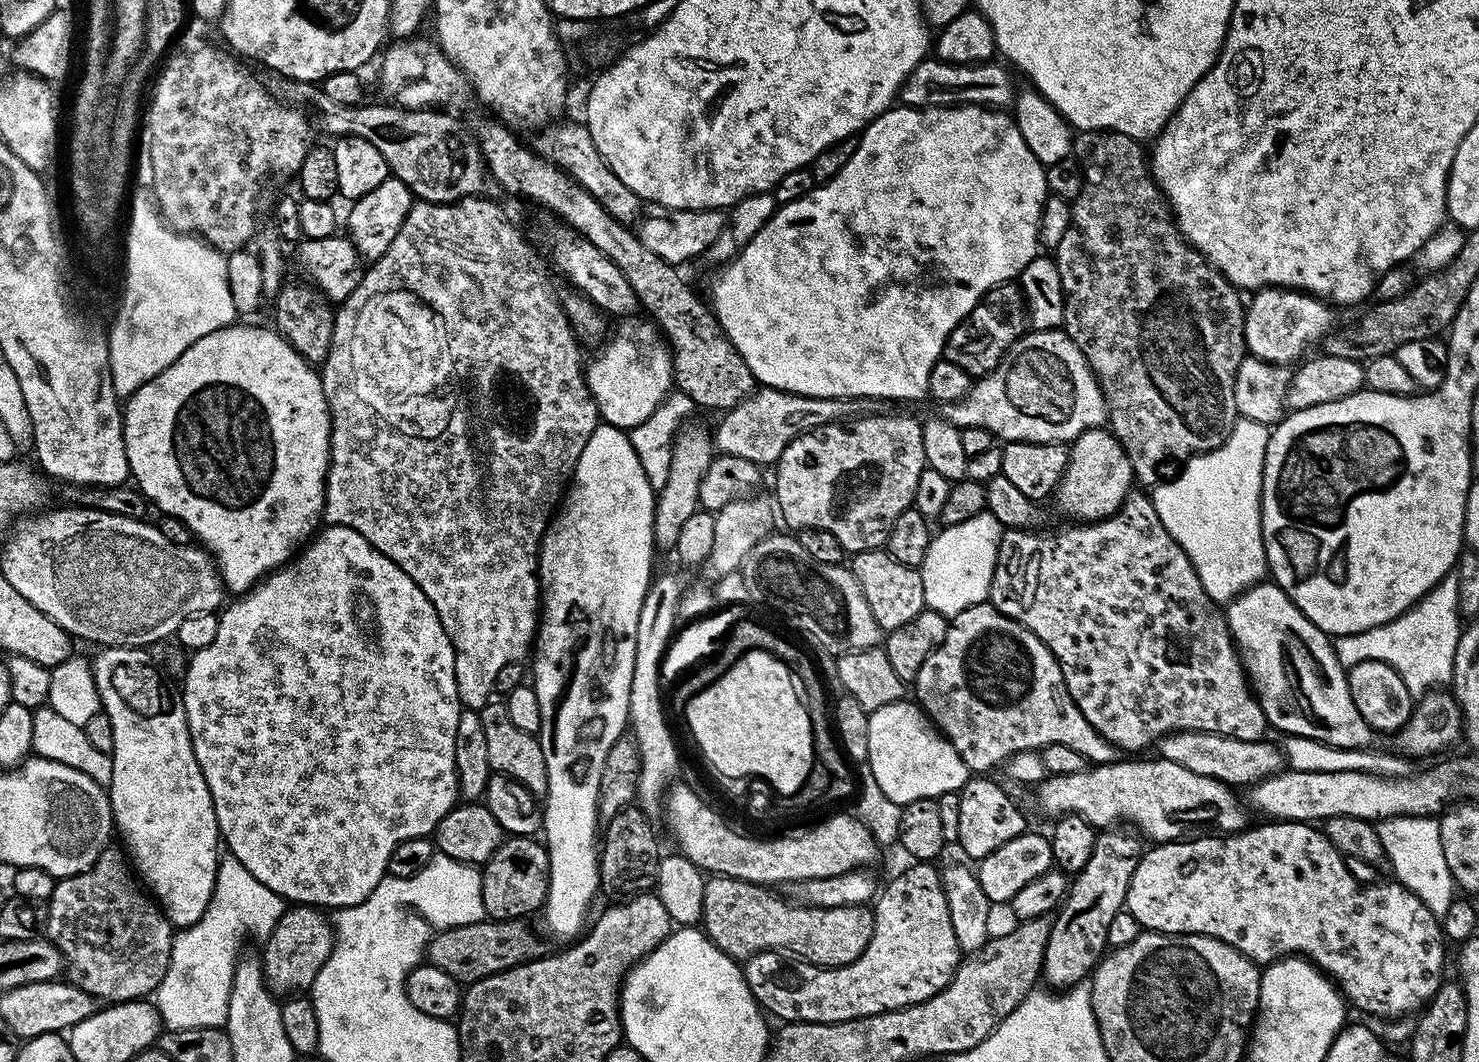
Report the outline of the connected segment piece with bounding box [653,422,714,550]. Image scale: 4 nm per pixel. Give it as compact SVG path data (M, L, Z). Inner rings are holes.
M687 423L676 434L675 446L671 452L670 473L667 474L666 485L660 488L656 497L656 506L653 523L653 541L660 549L673 549L676 545L678 534L688 518L698 510L698 490L701 478L704 476L714 455L714 442L711 431Z

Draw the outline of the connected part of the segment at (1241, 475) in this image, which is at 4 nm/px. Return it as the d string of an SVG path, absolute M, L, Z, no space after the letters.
M1237 419L1222 446L1213 452L1192 456L1177 471L1181 472L1173 480L1165 479L1157 483L1150 492L1158 518L1162 518L1162 526L1166 526L1166 530L1190 558L1206 594L1210 594L1210 598L1221 606L1235 600L1253 584L1261 583L1268 572L1264 539L1260 533L1260 491L1269 435L1269 425Z

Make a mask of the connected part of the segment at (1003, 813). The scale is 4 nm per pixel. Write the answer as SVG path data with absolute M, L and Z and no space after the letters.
M976 774L973 775L963 786L963 788L960 789L958 793L958 799L960 801L956 804L956 836L958 839L960 839L960 848L962 851L965 852L966 855L969 856L967 859L972 862L979 862L984 859L984 857L989 856L994 850L998 850L998 846L1002 846L1006 842L1010 842L1014 838L1018 838L1019 836L1024 835L1026 831L1026 825L1024 825L1024 816L1022 813L1020 813L1020 808L1018 805L1015 804L1014 801L1011 800L1010 797L1007 796L1006 793L1003 792L1002 789L999 788L998 785L995 784L994 781L988 780L992 778L985 778L983 775Z

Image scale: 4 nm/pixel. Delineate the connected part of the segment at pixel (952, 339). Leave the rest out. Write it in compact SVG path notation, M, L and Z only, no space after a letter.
M1016 282L999 284L985 292L984 299L966 314L964 321L948 336L944 344L943 359L954 362L954 366L962 366L973 378L985 376L993 372L998 362L1008 353L1010 346L1025 335L1026 309L1024 293Z

